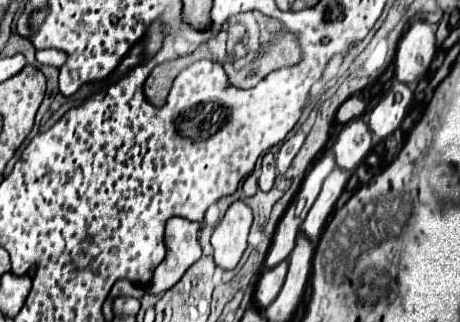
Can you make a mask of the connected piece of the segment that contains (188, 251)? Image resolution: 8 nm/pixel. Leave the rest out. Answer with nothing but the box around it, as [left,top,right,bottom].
[148,217,200,295]

